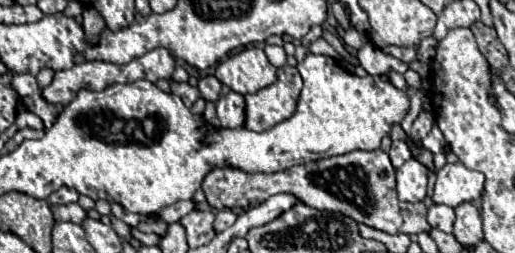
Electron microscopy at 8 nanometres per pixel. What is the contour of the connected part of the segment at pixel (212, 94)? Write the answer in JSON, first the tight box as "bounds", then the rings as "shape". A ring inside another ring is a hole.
{"bounds":[199,75,221,101],"shape":[[[209,75],[209,77],[203,77],[201,81],[199,81],[199,91],[201,91],[201,97],[205,99],[205,101],[217,101],[219,99],[219,95],[221,95],[221,83],[213,77],[213,75]]]}

